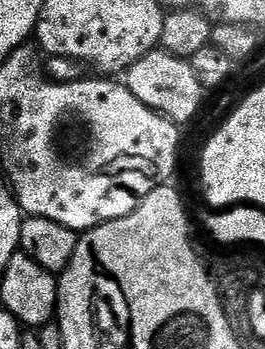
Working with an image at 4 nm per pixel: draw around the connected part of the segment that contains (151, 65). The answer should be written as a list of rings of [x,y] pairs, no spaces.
[[[164,50],[148,52],[124,73],[123,83],[131,90],[131,94],[135,94],[135,98],[139,98],[139,102],[143,102],[143,106],[166,116],[178,126],[191,123],[201,108],[203,89],[192,63],[184,56]]]

